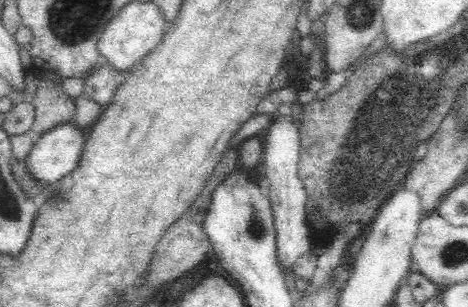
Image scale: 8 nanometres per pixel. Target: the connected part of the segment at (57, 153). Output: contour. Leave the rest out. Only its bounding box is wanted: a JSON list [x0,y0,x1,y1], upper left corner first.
[25,119,86,184]

